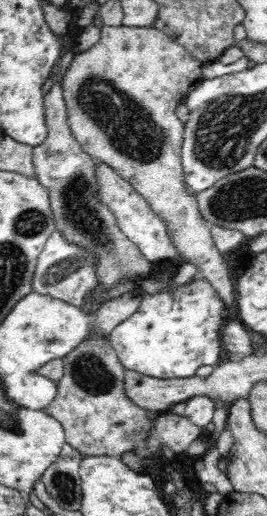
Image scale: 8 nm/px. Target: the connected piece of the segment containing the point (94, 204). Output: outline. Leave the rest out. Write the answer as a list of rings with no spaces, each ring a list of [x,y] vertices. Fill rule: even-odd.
[[[71,49],[61,50],[59,58],[51,68],[53,84],[44,94],[45,120],[48,135],[41,144],[33,149],[33,164],[36,178],[47,189],[51,202],[53,215],[55,215],[56,231],[63,234],[67,241],[83,245],[85,249],[92,250],[98,258],[99,268],[97,275],[101,283],[91,292],[97,294],[107,290],[109,286],[117,284],[123,279],[134,281],[143,280],[152,274],[152,262],[148,261],[137,246],[130,242],[117,227],[114,215],[108,207],[99,200],[97,195],[97,177],[95,177],[95,162],[71,134],[67,122],[66,102],[62,89],[63,70],[62,56]]]

